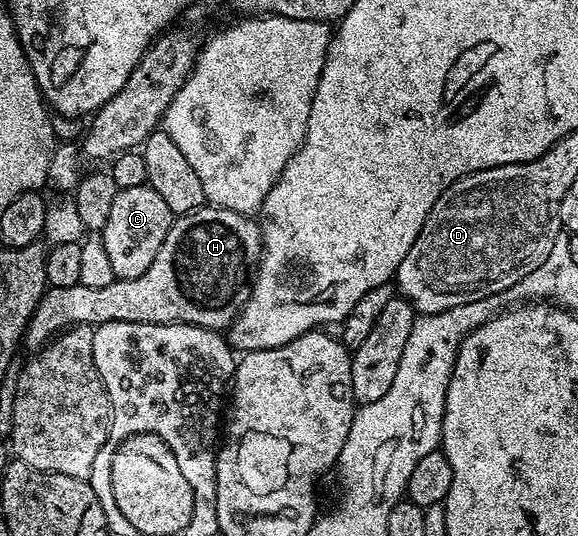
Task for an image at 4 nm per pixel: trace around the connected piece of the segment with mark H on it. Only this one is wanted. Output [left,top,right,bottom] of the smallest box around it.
[25,207,262,351]

